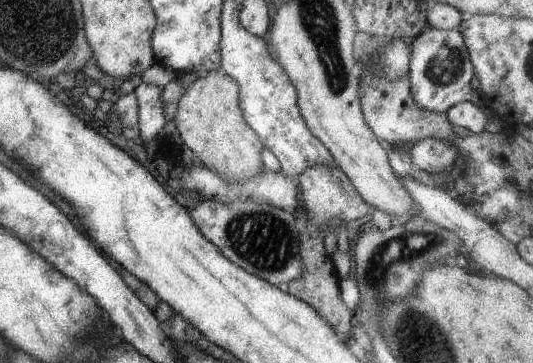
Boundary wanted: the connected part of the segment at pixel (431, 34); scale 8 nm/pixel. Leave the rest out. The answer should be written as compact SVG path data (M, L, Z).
M431 27L415 37L411 44L410 84L414 102L420 108L444 114L451 106L462 101L473 101L482 105L479 92L470 85L474 77L474 65L459 28L444 30Z

